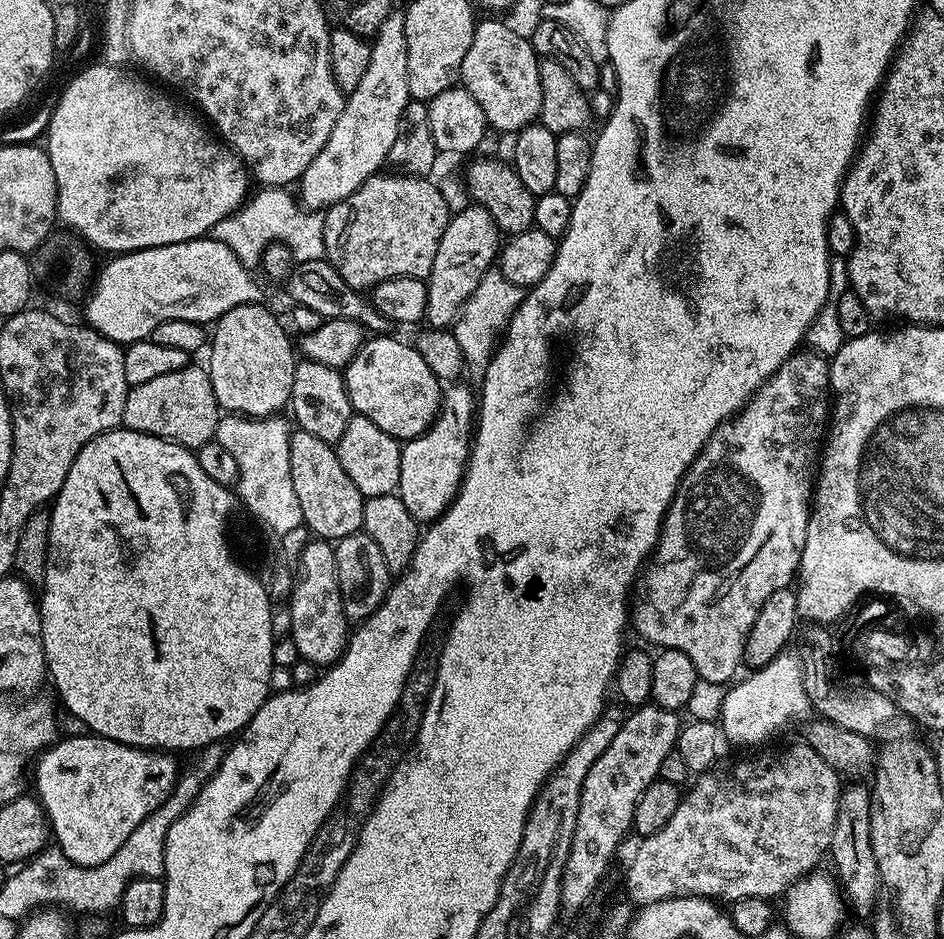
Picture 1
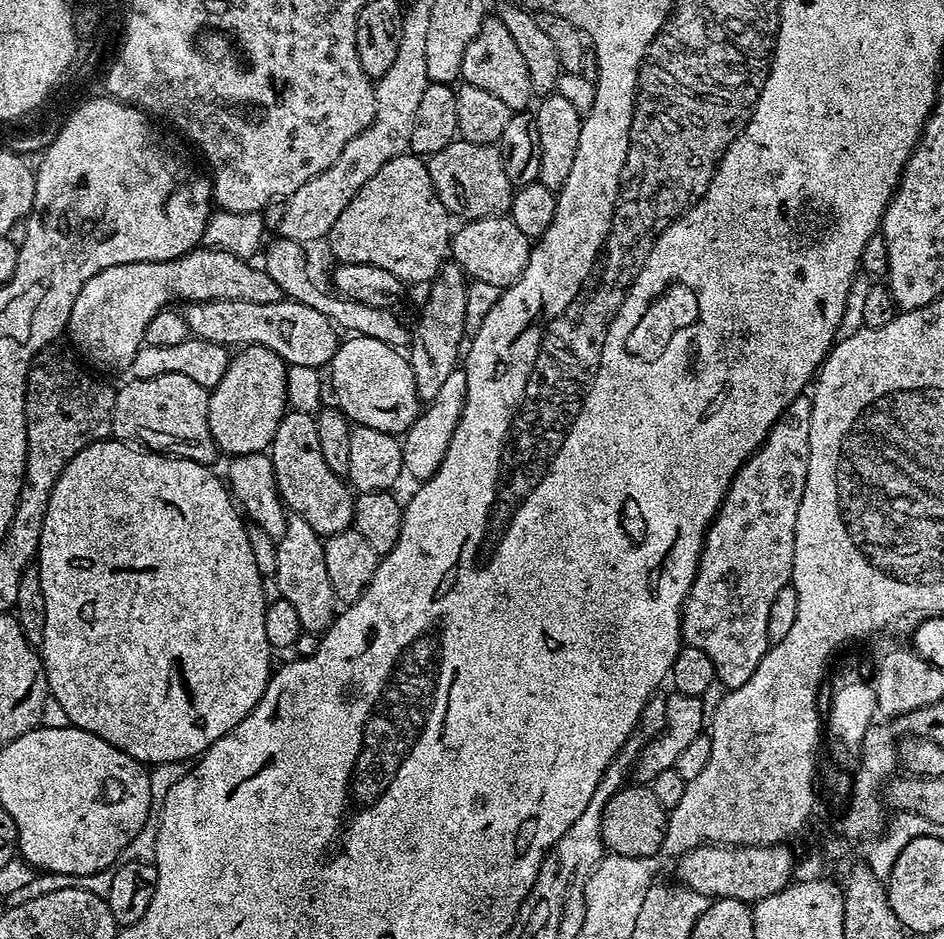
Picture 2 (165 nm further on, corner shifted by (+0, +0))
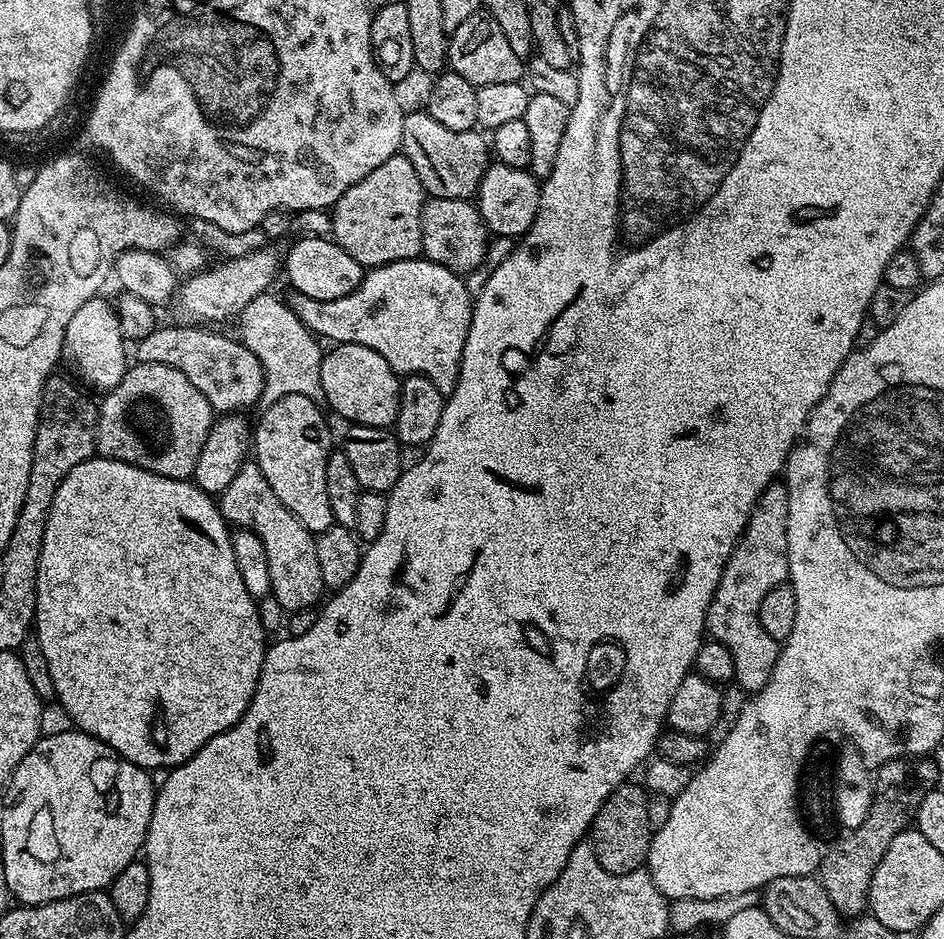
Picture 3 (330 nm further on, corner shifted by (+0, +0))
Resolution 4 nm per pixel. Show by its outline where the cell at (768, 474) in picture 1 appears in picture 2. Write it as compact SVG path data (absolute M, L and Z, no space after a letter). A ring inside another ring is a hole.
M801 394L794 398L794 402L788 404L787 410L774 422L774 426L768 432L768 436L760 448L743 466L734 474L734 478L728 487L728 493L724 495L724 501L720 503L720 509L712 520L712 525L704 534L704 548L700 551L700 564L696 567L696 577L692 583L692 590L684 600L684 608L680 611L680 634L683 643L689 648L702 650L710 662L714 662L716 678L724 684L725 689L731 690L742 686L754 670L758 670L758 662L766 655L770 647L770 641L766 634L766 618L770 618L770 606L774 603L774 594L782 590L792 579L792 567L794 566L794 530L798 522L798 506L802 502L802 490L806 490L806 462L810 458L810 414L812 413L812 401L807 395Z

